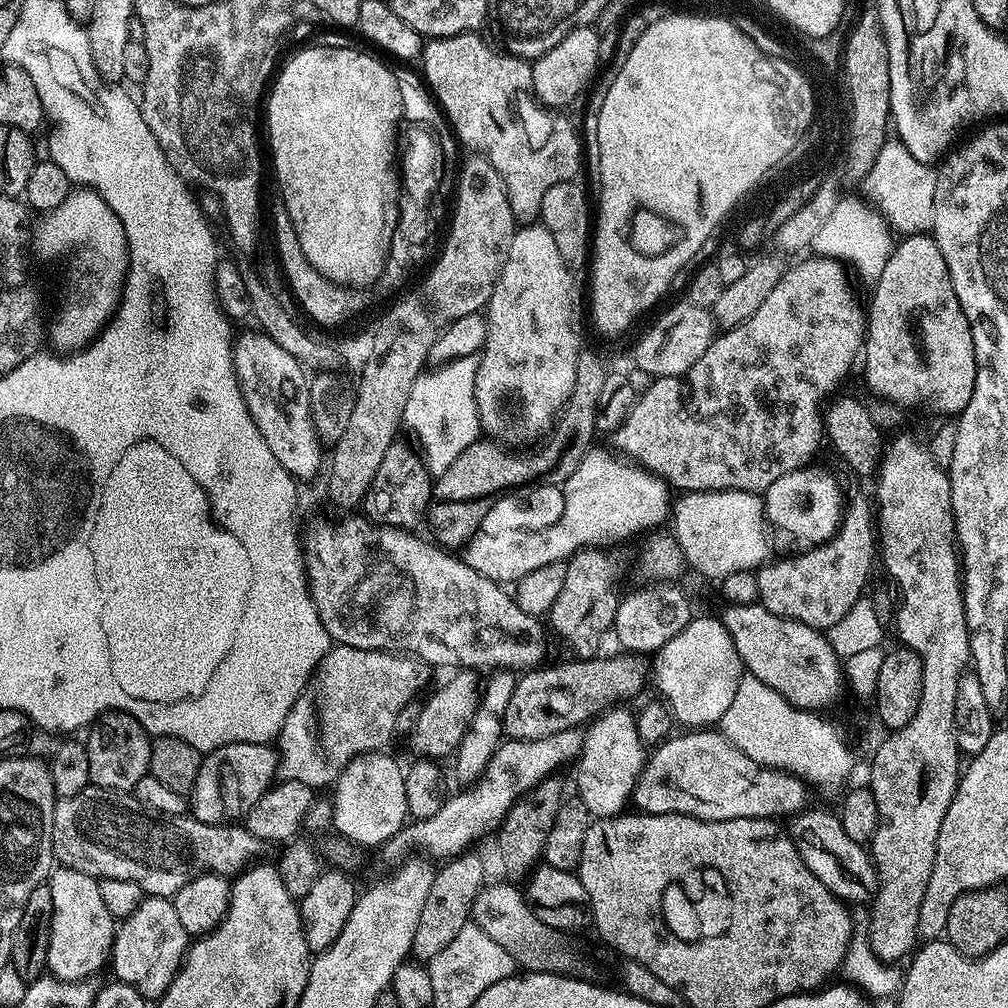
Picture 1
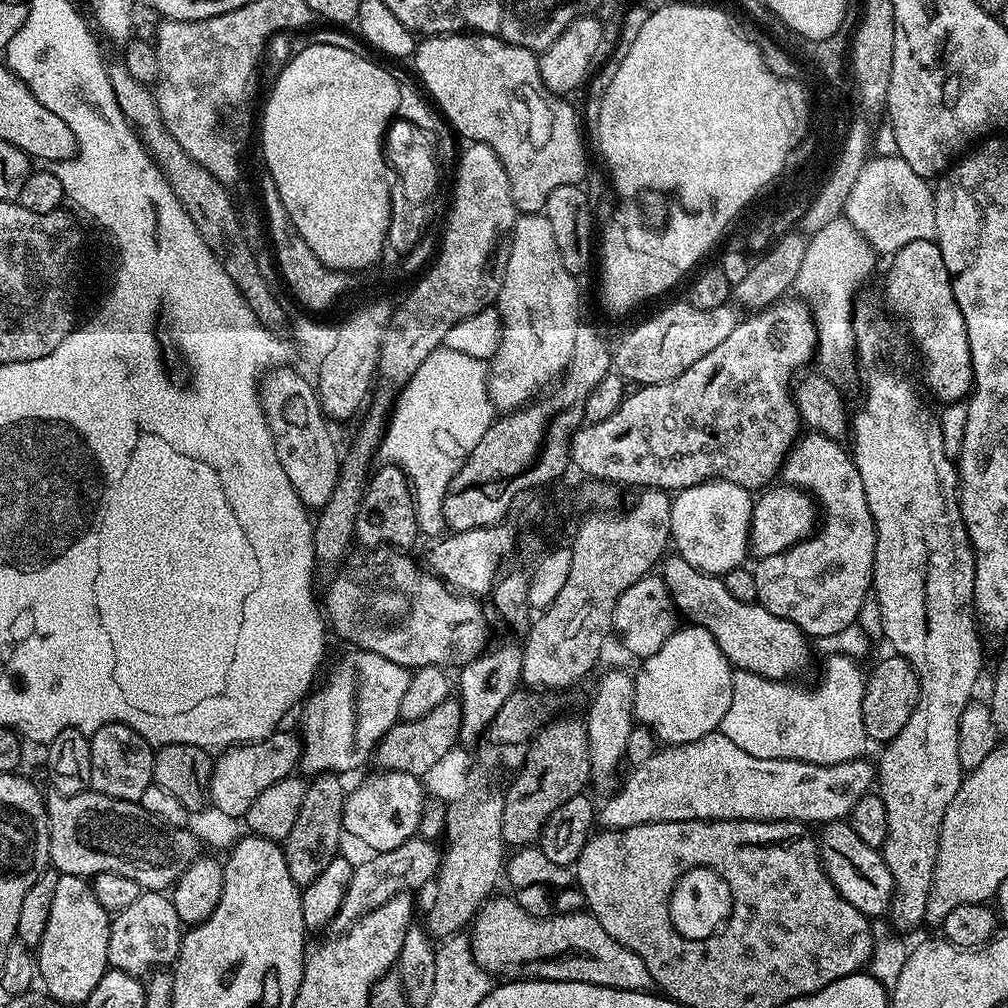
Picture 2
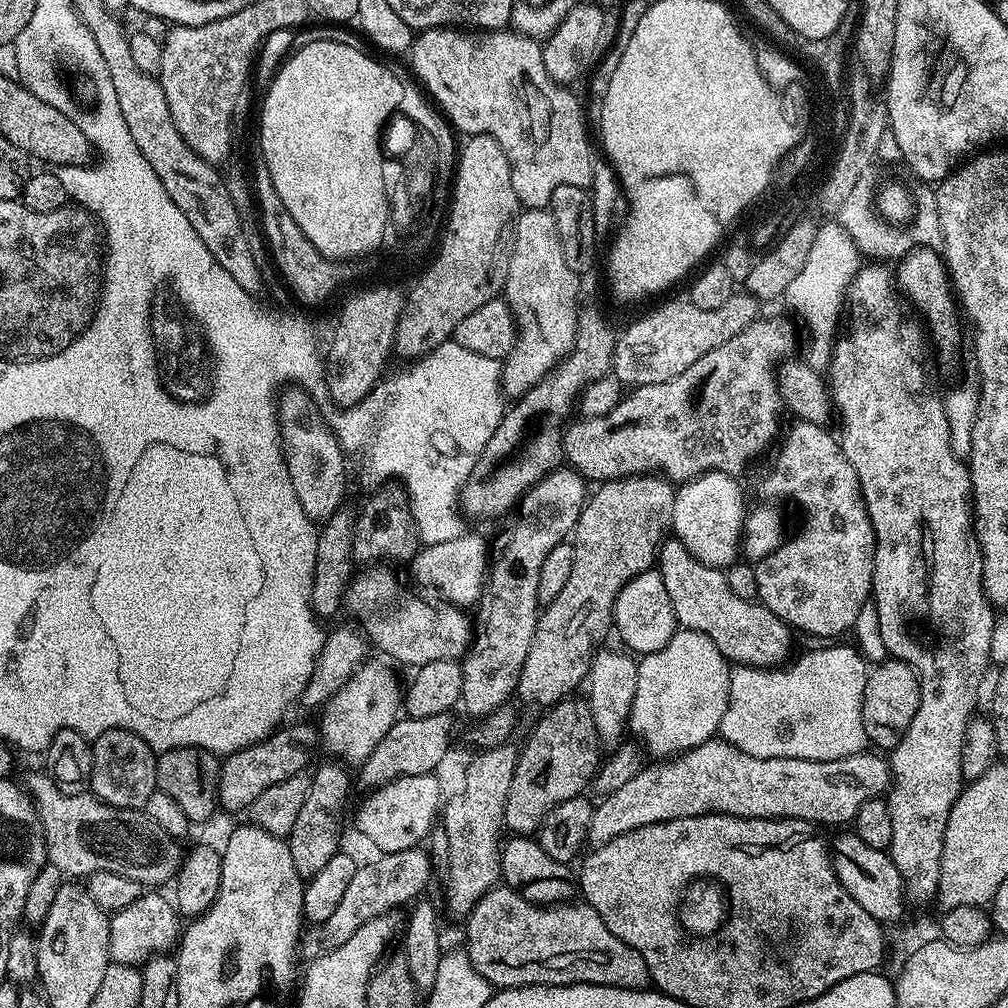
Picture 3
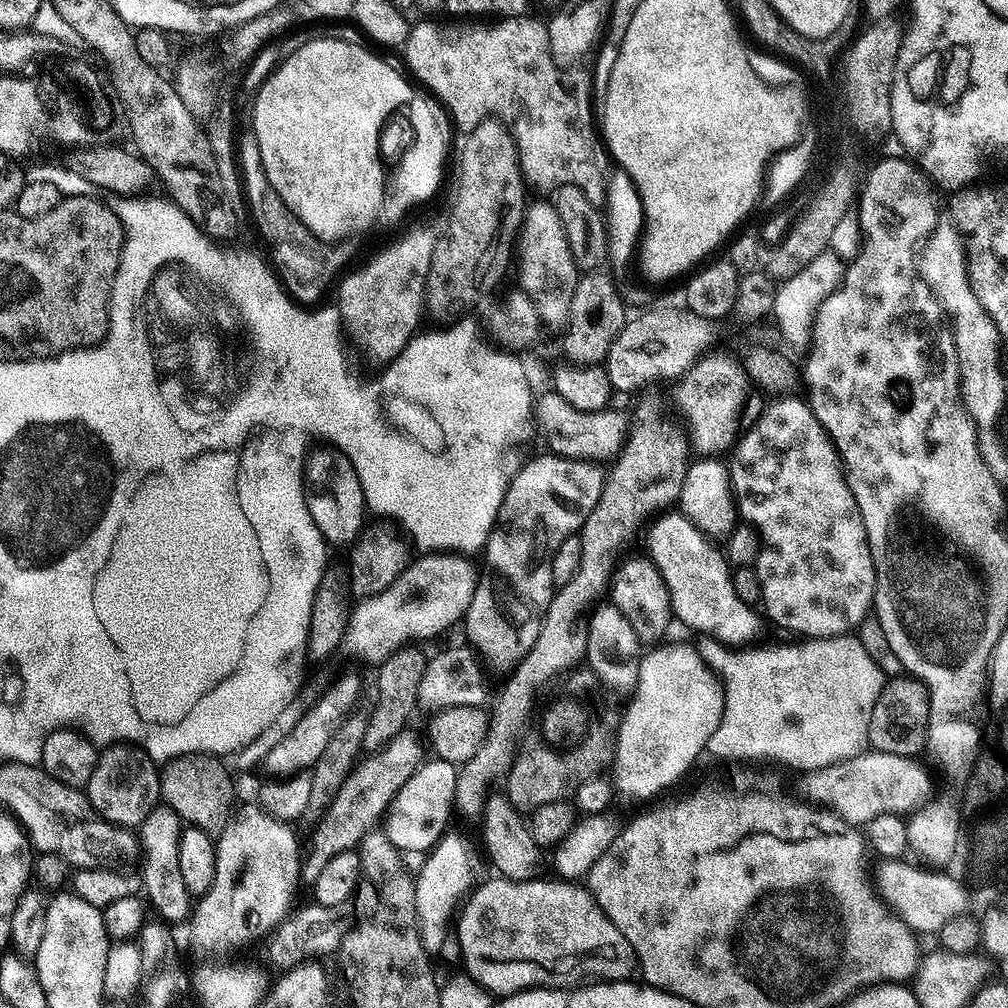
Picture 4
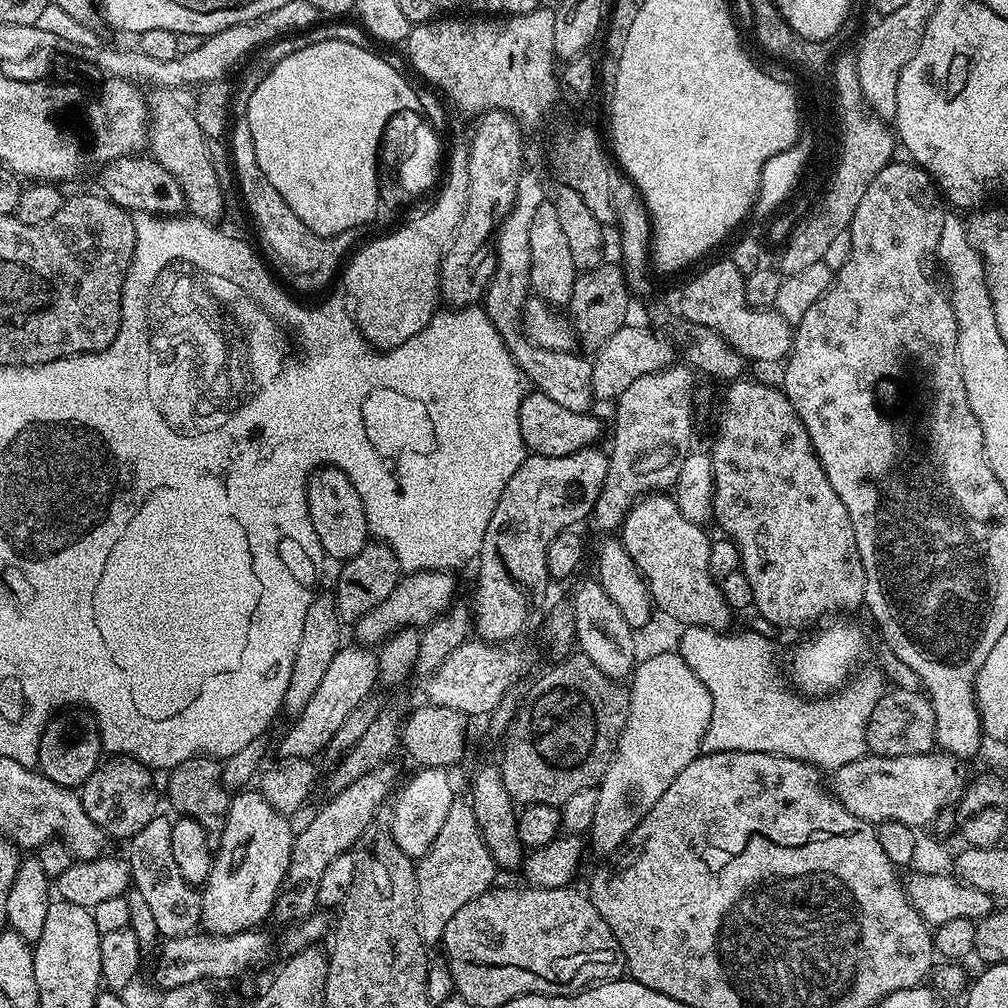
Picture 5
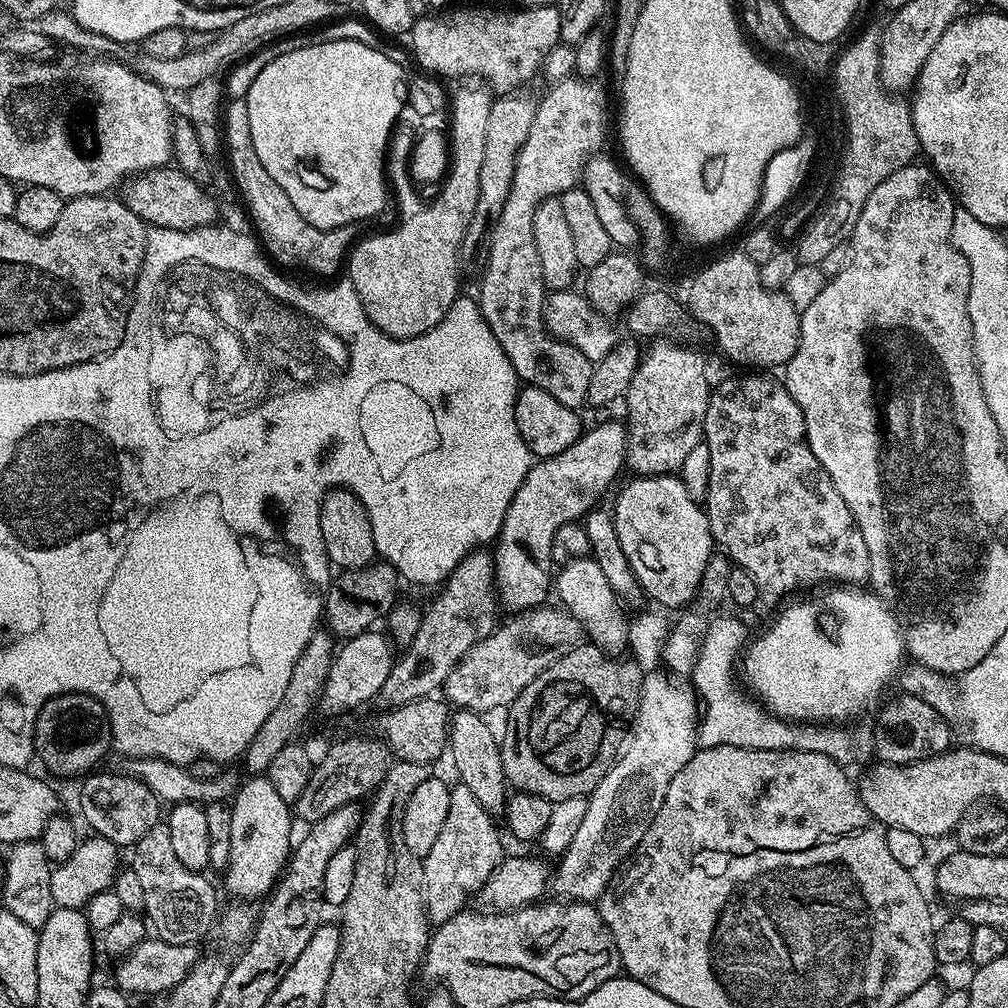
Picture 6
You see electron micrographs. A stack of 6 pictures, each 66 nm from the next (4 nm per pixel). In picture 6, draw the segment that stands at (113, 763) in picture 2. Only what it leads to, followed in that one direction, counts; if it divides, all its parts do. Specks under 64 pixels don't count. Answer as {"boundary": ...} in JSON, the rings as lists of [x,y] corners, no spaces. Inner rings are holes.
{"boundary":[[[93,771],[83,781],[85,784],[80,788],[80,812],[95,835],[117,846],[134,846],[155,824],[161,823],[162,802],[150,790],[150,786],[124,775],[123,771],[100,771]]]}

